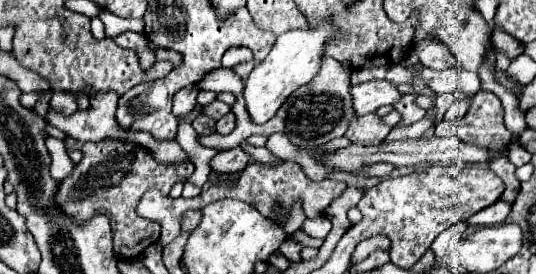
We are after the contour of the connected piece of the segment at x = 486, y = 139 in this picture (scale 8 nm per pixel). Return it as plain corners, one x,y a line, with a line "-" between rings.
476,93
472,97
470,111
458,123
444,125
444,127
450,127
454,137
462,139
464,143
484,147
484,149
488,149
492,153
496,153
496,149
502,149
502,147
506,147
510,143
510,131
504,125
504,107
502,107
500,99
494,93

